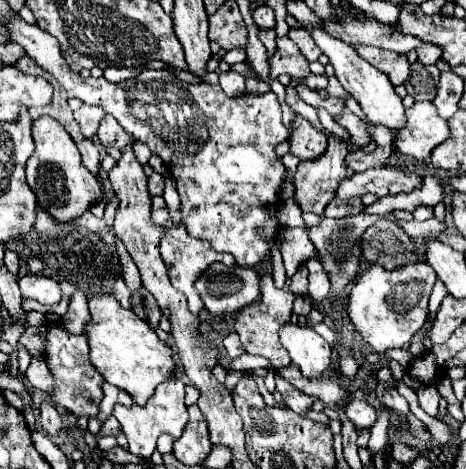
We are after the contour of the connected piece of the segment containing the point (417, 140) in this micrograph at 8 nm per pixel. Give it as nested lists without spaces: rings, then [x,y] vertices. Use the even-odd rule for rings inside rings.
[[[415,102],[405,110],[407,122],[395,136],[395,146],[399,152],[425,162],[431,150],[449,138],[447,120],[443,120],[431,102]]]

